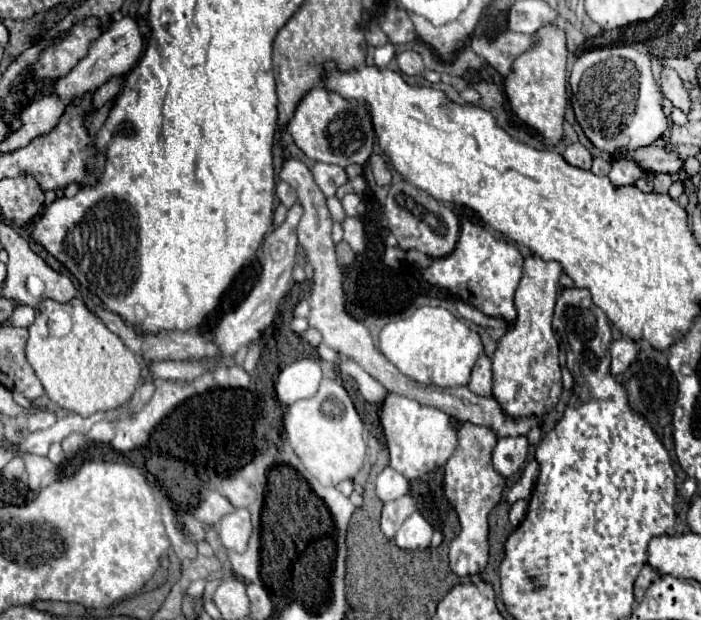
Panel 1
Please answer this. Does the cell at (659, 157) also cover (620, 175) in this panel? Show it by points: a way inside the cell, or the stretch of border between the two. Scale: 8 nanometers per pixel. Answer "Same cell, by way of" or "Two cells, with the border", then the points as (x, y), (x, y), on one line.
Two cells, with the border (612, 160), (627, 159), (640, 166), (643, 176), (635, 184)

